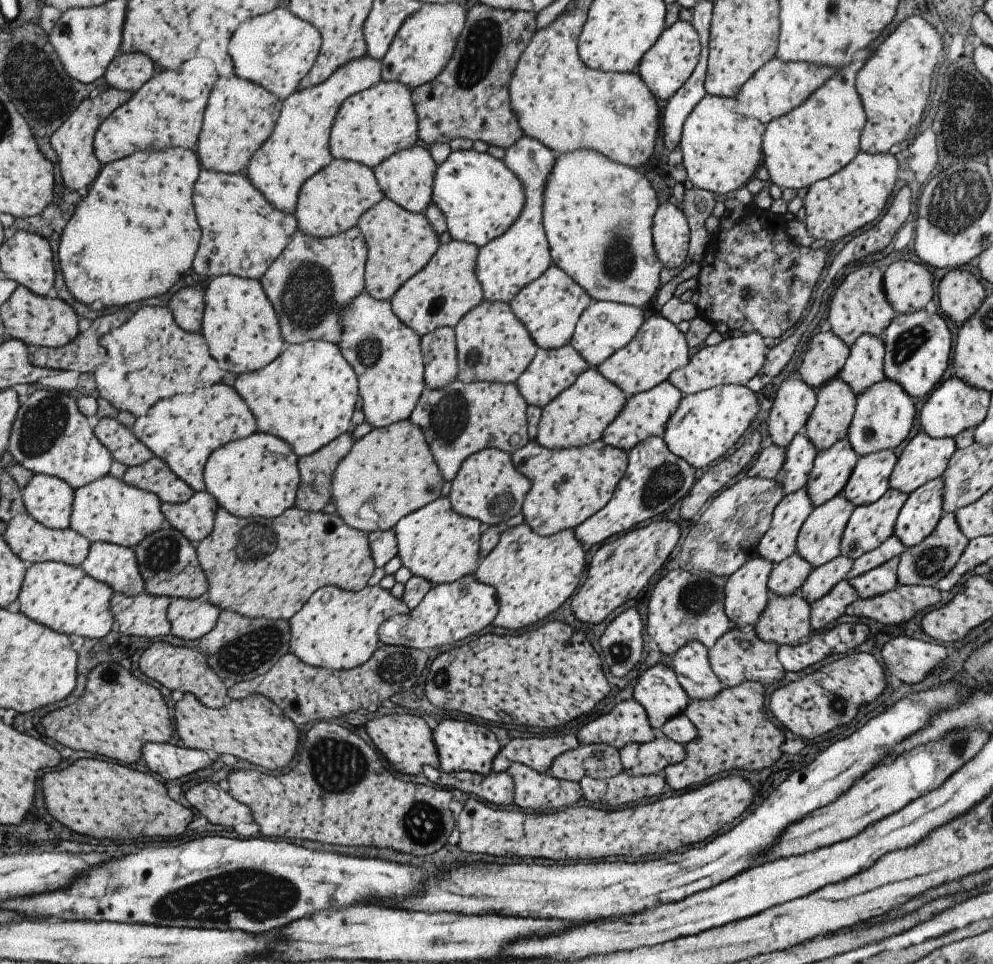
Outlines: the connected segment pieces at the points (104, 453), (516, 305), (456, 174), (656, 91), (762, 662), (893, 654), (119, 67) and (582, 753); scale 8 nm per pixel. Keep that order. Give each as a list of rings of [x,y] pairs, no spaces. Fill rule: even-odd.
[[[40,389],[21,400],[16,420],[14,421],[7,450],[14,457],[17,464],[34,474],[52,475],[65,480],[74,490],[87,485],[96,479],[108,475],[112,462],[115,461],[111,450],[101,443],[90,426],[88,417],[78,408],[77,402],[62,391]]]
[[[550,265],[542,276],[521,288],[509,304],[540,349],[557,349],[569,344],[580,315],[592,301],[574,279],[556,265]]]
[[[475,149],[457,150],[437,166],[431,202],[446,217],[447,231],[453,240],[480,248],[502,236],[519,217],[525,205],[525,190],[503,160]]]
[[[676,21],[666,27],[652,48],[649,48],[638,63],[637,73],[647,84],[656,100],[668,100],[692,76],[699,61],[701,42],[691,22]]]
[[[734,625],[708,651],[708,658],[714,674],[721,680],[724,687],[735,687],[744,681],[758,681],[768,686],[768,684],[778,684],[786,673],[778,660],[778,649],[779,646],[776,643],[767,643],[758,638],[755,625],[739,627]]]
[[[900,636],[884,646],[882,658],[888,672],[902,682],[914,684],[924,680],[946,658],[946,648],[936,642]]]
[[[118,53],[108,65],[104,78],[112,88],[134,94],[154,76],[154,64],[146,54]]]
[[[594,743],[557,756],[546,773],[557,779],[579,781],[584,776],[609,779],[622,772],[619,750],[604,743]]]

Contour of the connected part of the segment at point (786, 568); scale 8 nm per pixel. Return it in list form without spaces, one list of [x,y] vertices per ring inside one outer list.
[[[798,553],[790,555],[773,566],[767,582],[771,595],[787,597],[798,592],[813,570],[813,566]]]

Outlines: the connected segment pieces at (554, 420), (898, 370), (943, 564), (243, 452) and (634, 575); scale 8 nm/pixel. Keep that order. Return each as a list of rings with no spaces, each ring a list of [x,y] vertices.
[[[590,367],[542,409],[535,440],[540,446],[552,450],[596,442],[603,438],[606,427],[622,412],[626,400],[628,398],[621,388],[605,379],[596,367]]]
[[[924,309],[898,314],[886,327],[882,337],[885,342],[883,371],[886,379],[900,384],[912,398],[928,396],[940,384],[952,352],[952,336],[942,315],[930,314]]]
[[[944,512],[930,536],[927,536],[916,546],[905,548],[904,552],[899,556],[901,558],[897,566],[899,584],[935,587],[936,583],[956,566],[969,542],[969,538],[959,527],[956,515]]]
[[[257,430],[246,438],[226,443],[209,456],[203,470],[206,491],[214,496],[220,507],[236,517],[274,519],[280,516],[284,510],[295,506],[300,482],[298,461],[299,456],[286,441],[271,434],[260,433]]]
[[[662,519],[650,522],[644,528],[631,530],[613,542],[606,542],[590,560],[588,578],[578,588],[572,600],[571,608],[576,618],[588,624],[600,624],[616,608],[636,598],[650,584],[652,576],[664,566],[670,552],[676,548],[678,540],[680,540],[678,523]]]

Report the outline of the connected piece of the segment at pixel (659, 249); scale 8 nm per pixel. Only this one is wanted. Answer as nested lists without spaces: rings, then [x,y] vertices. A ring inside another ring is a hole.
[[[669,202],[659,204],[653,218],[653,245],[663,266],[681,267],[689,253],[690,239],[682,209]]]

